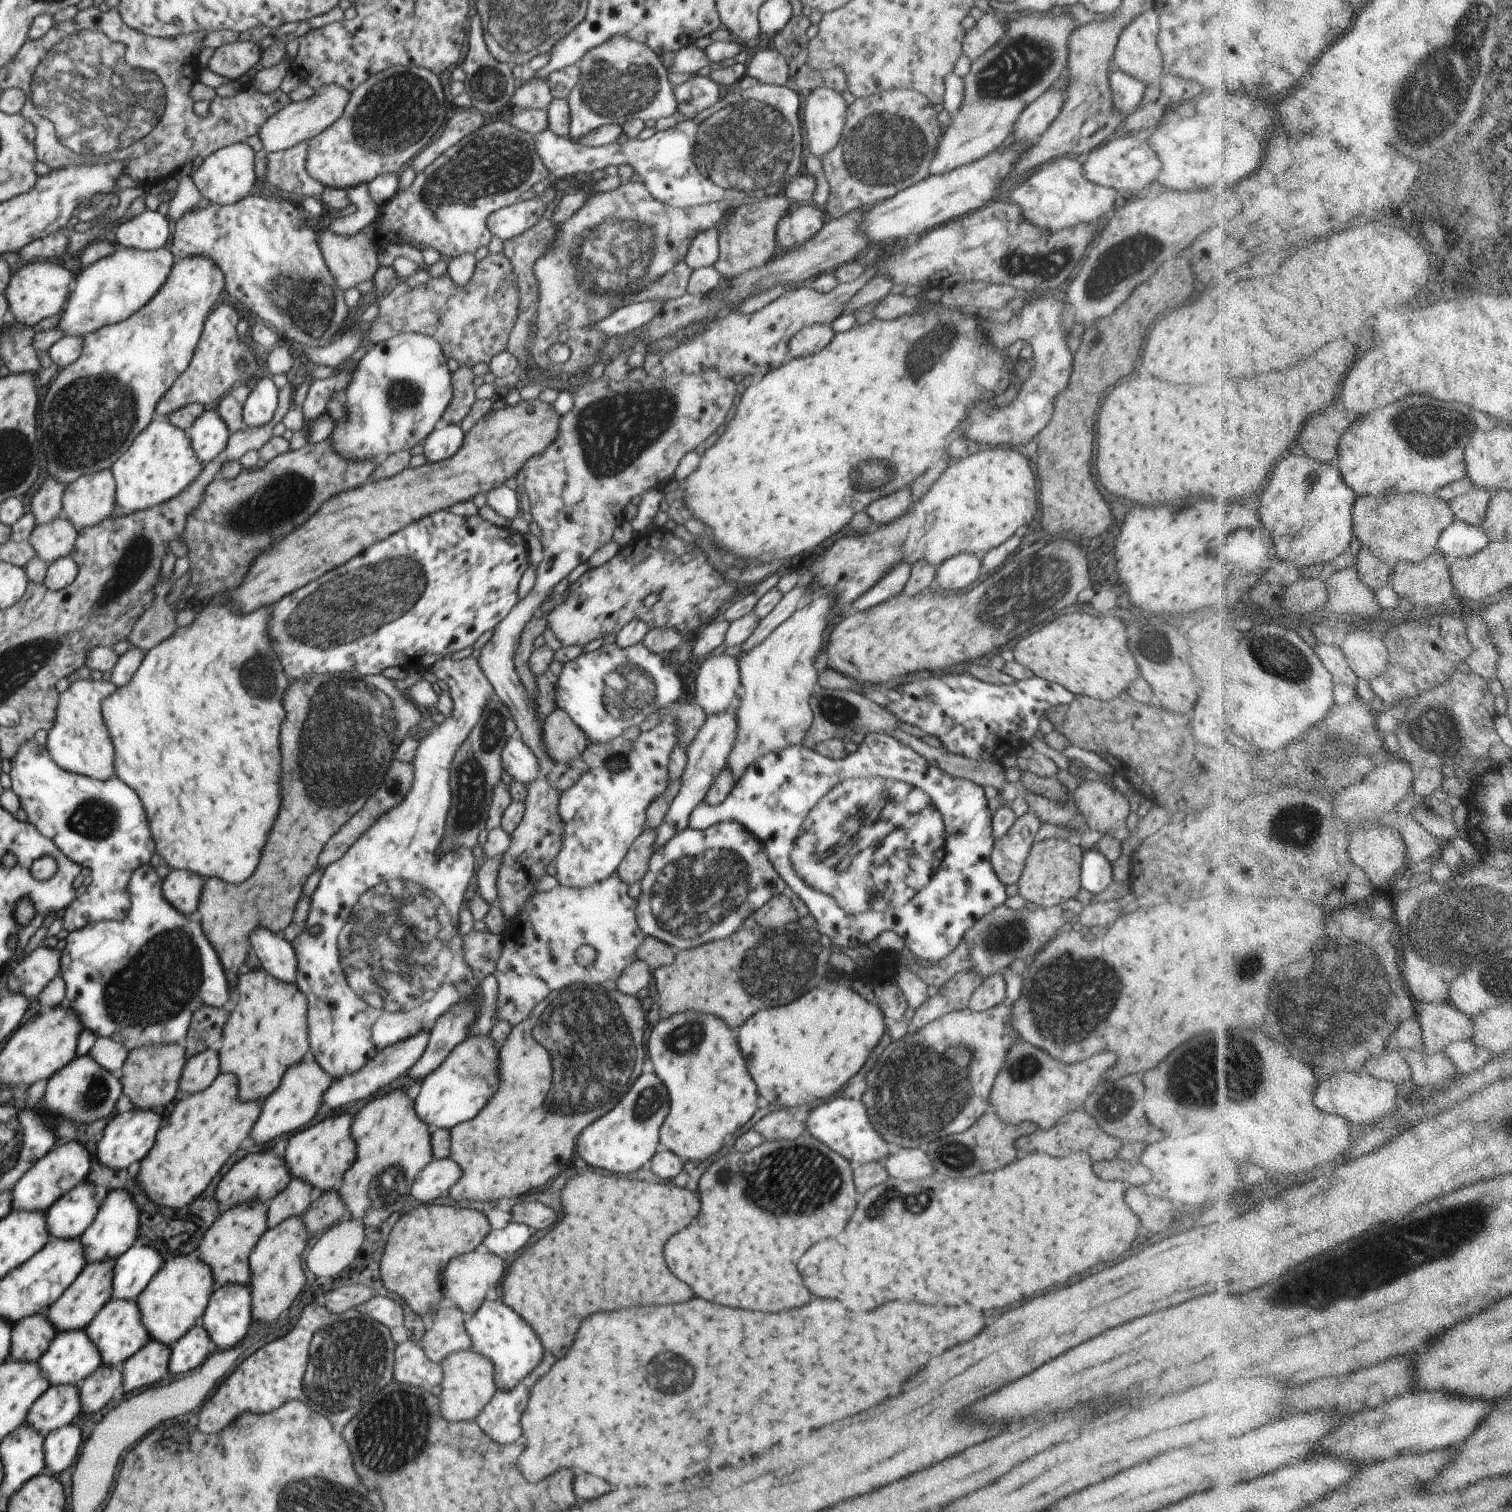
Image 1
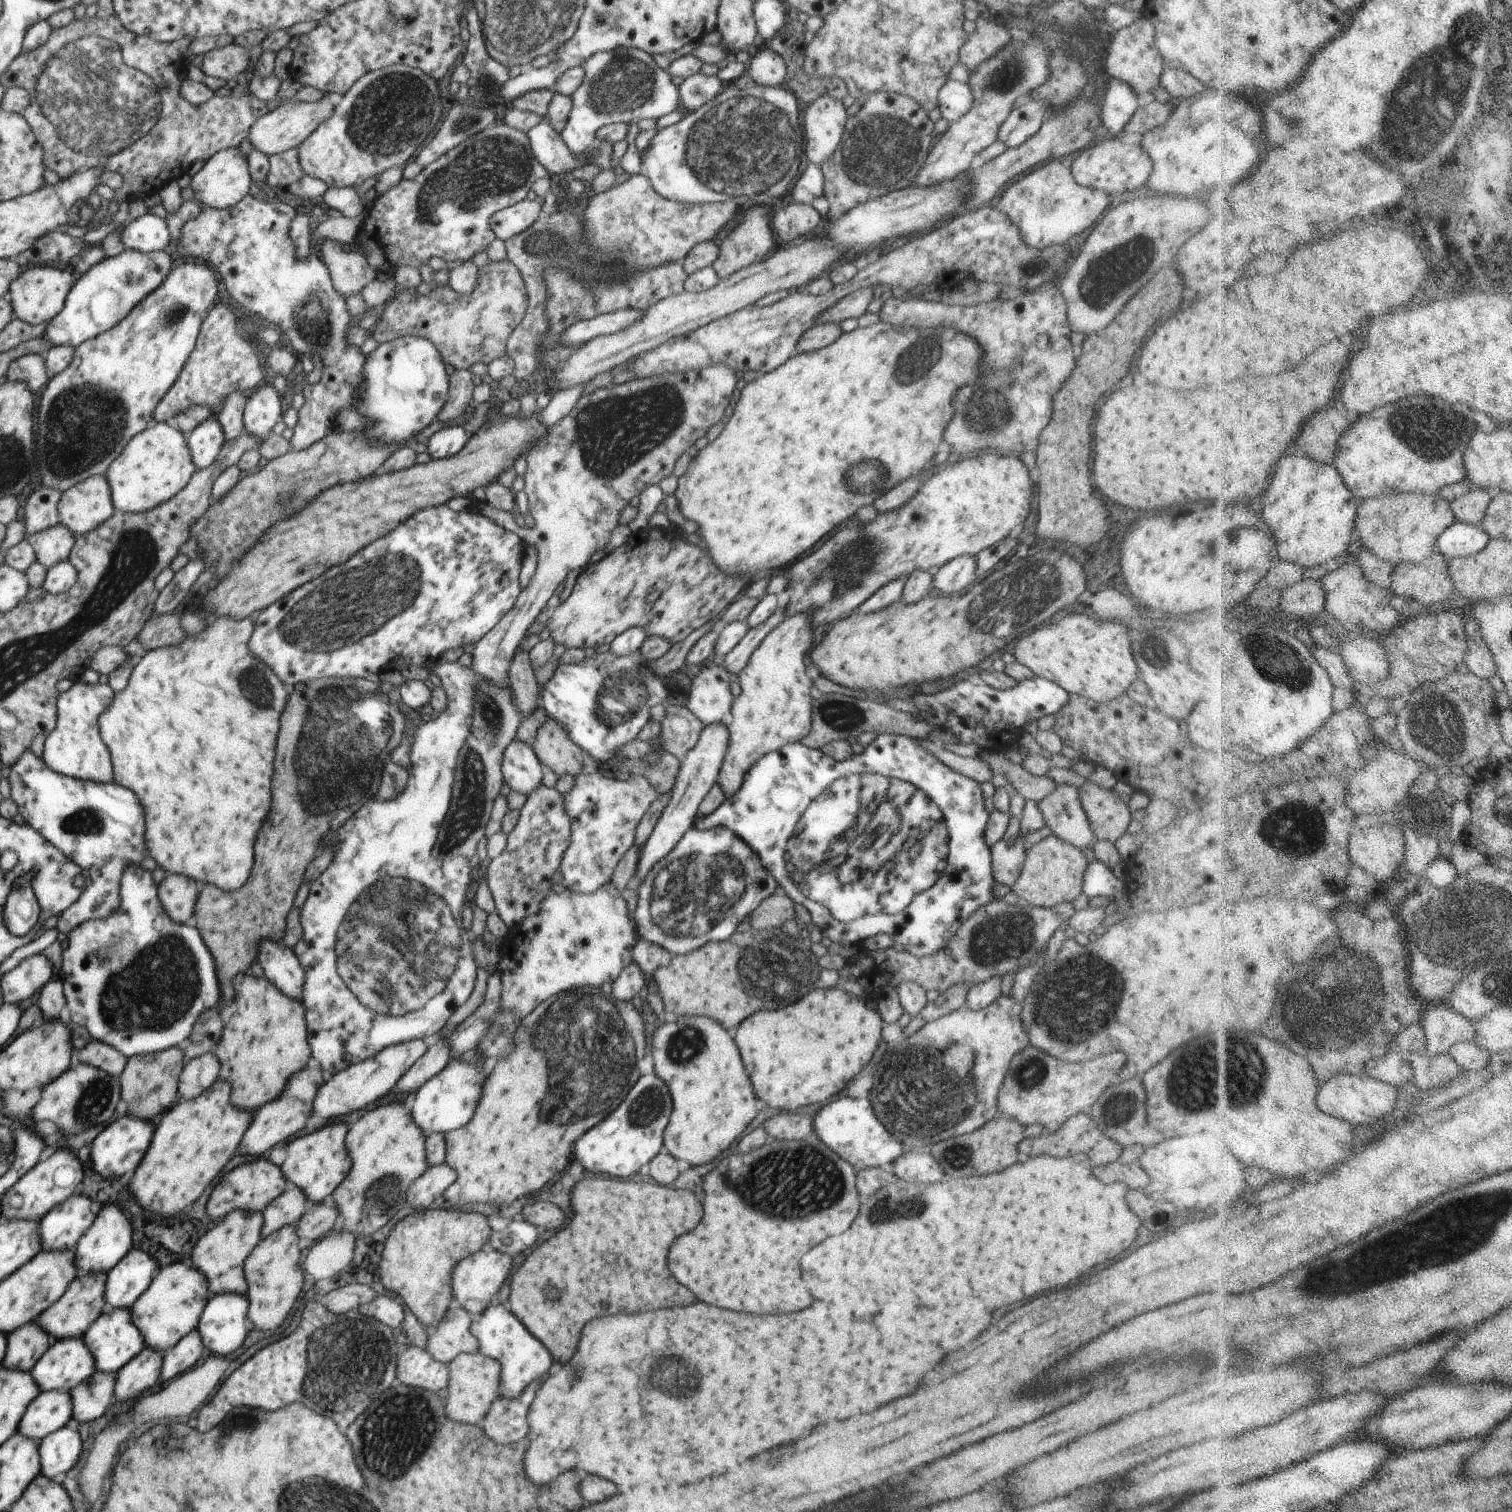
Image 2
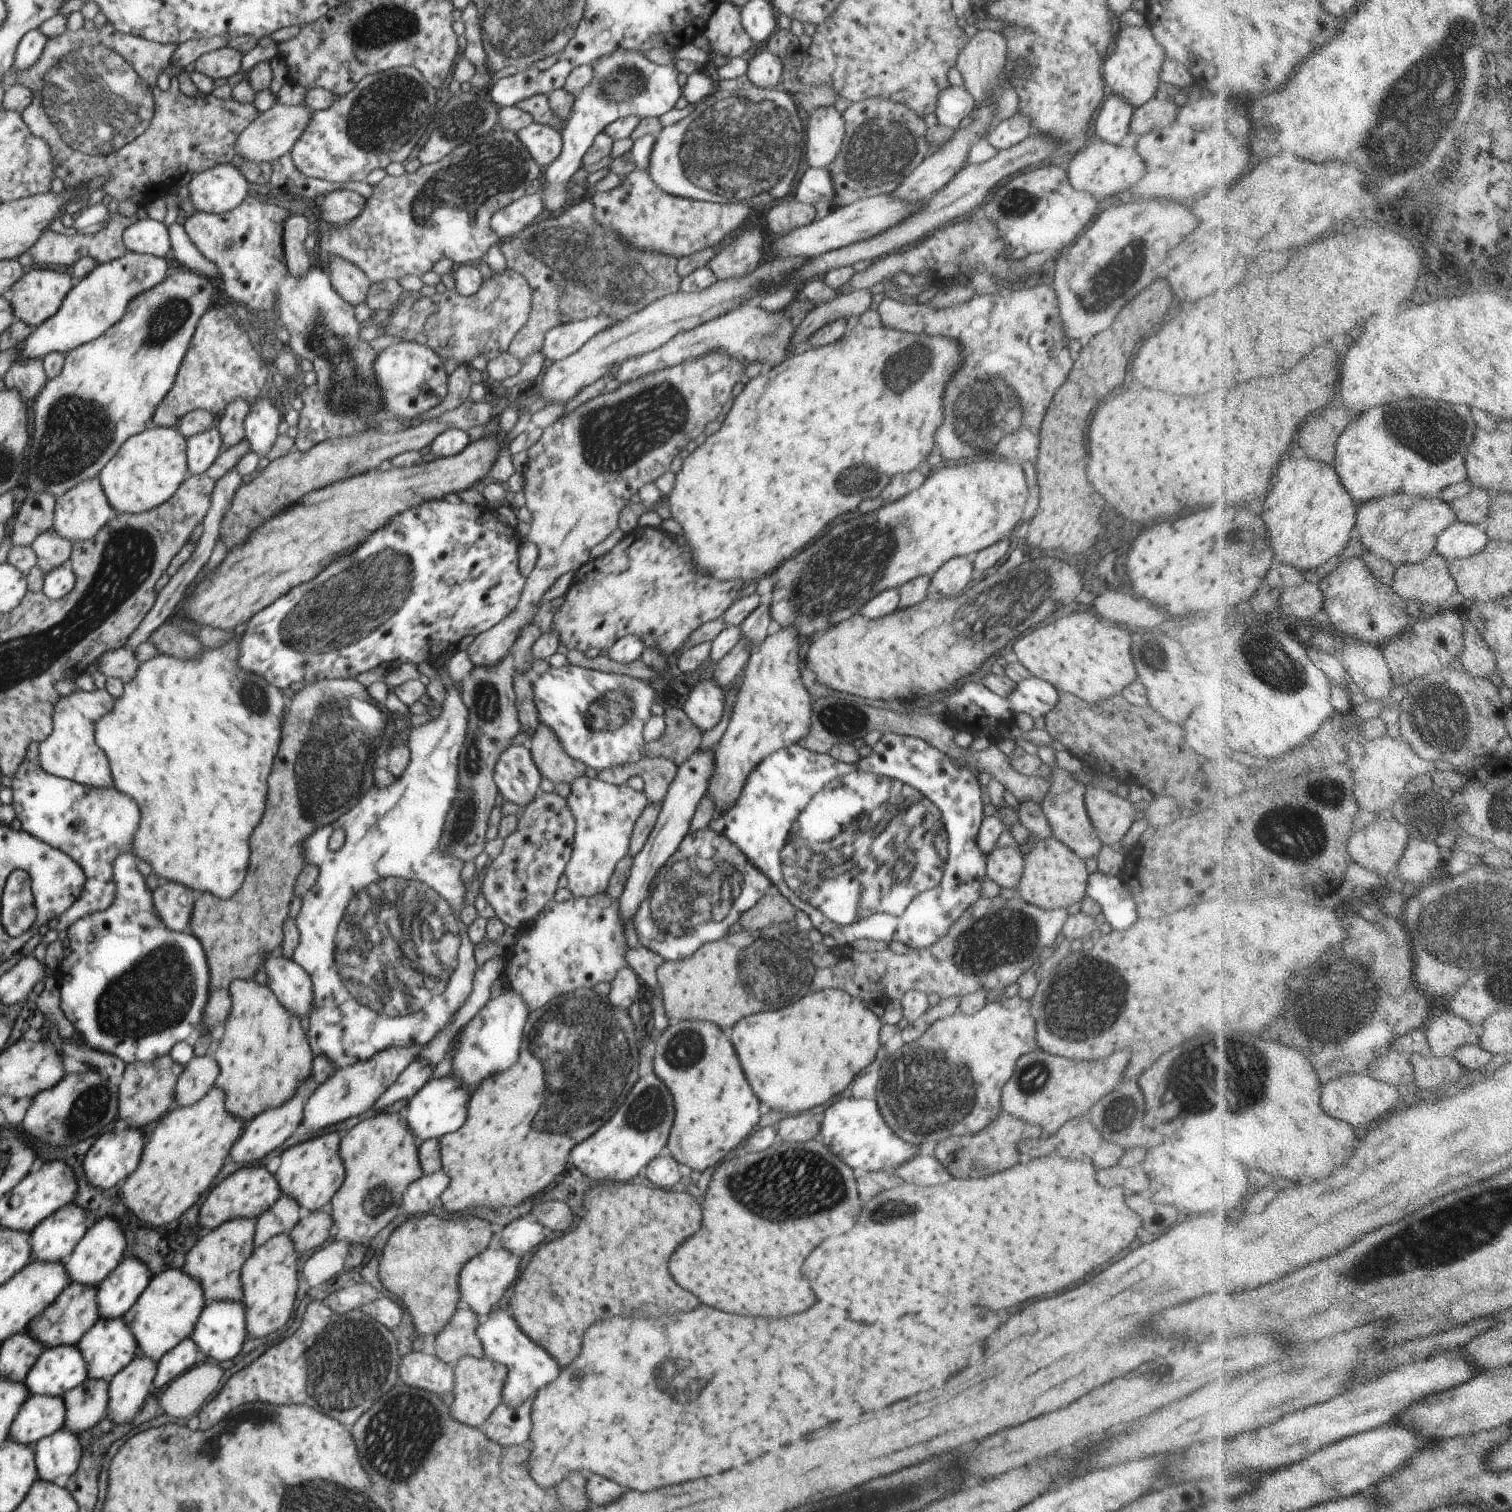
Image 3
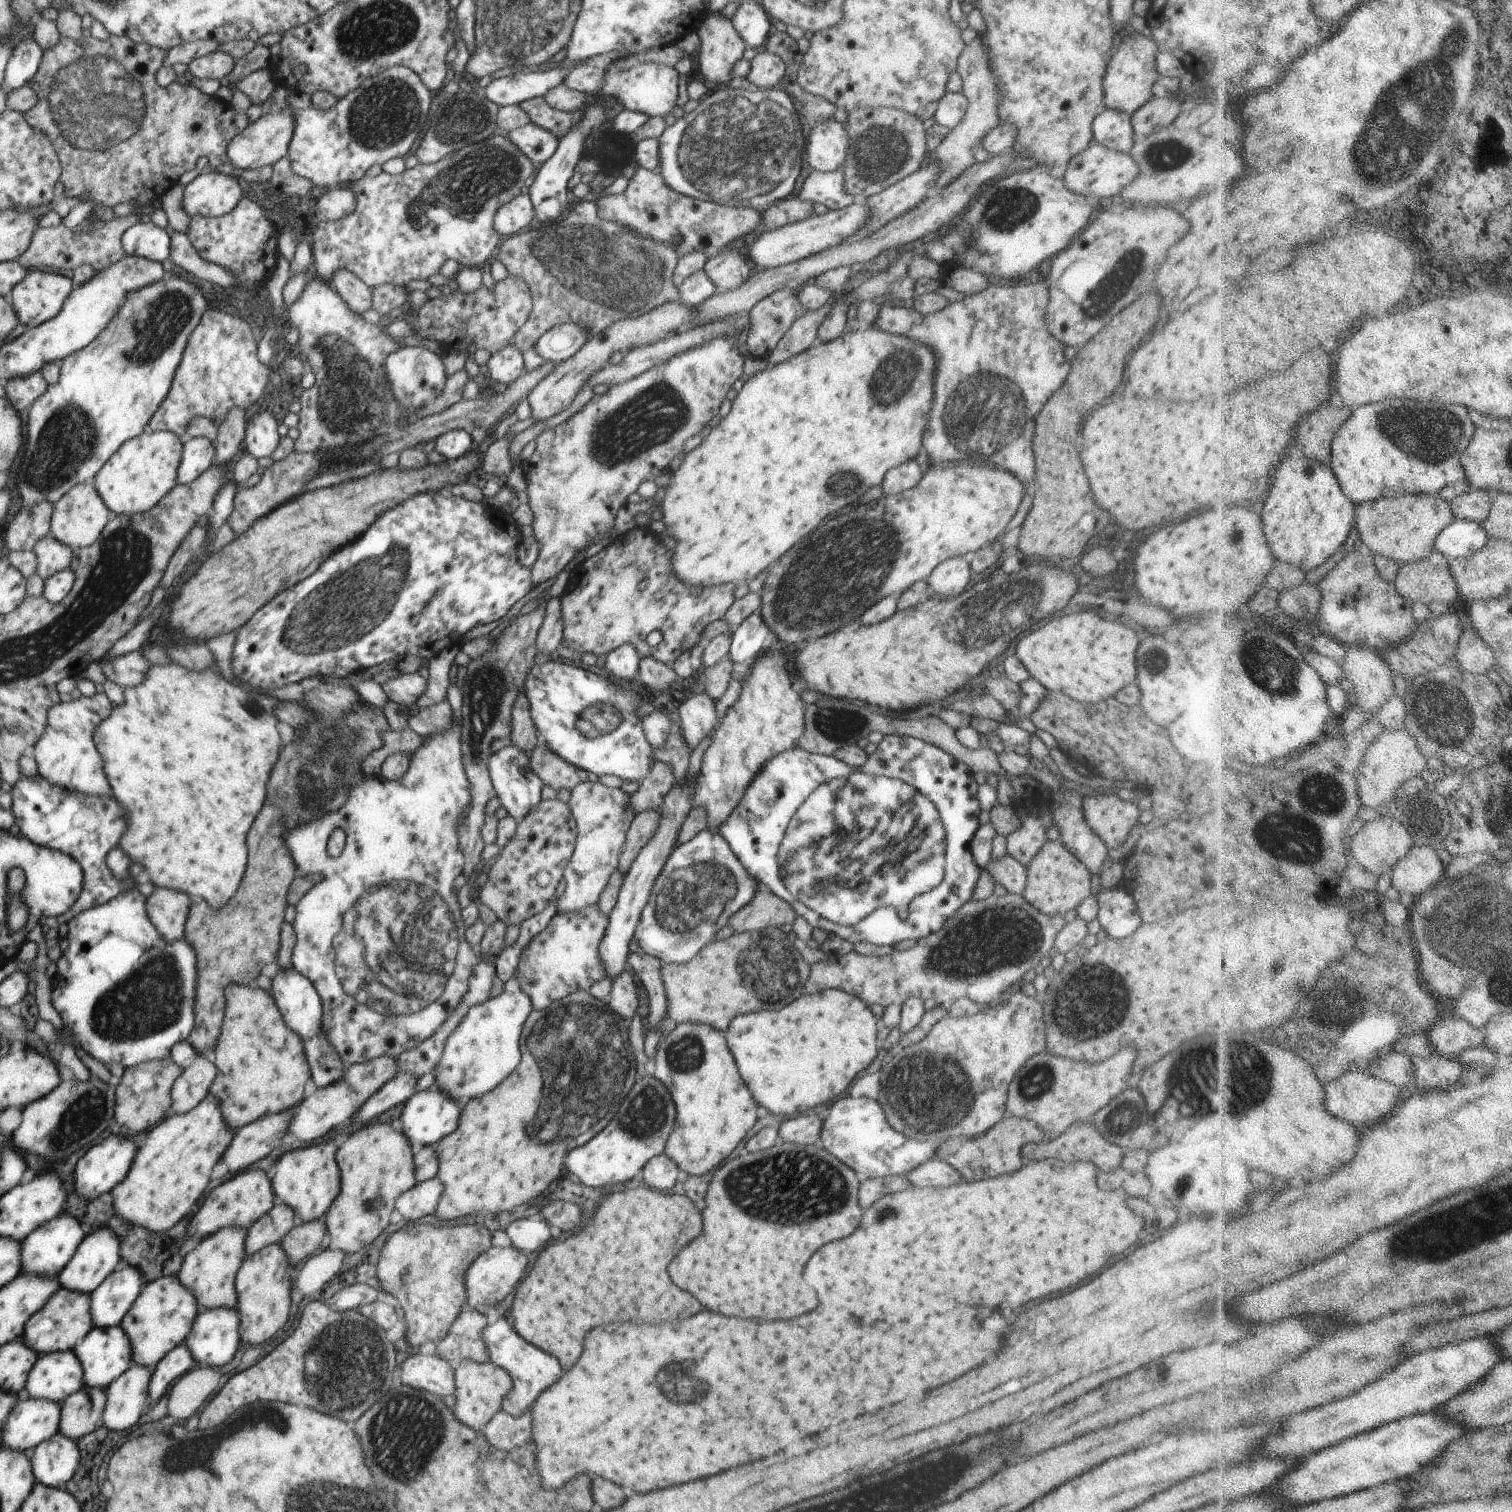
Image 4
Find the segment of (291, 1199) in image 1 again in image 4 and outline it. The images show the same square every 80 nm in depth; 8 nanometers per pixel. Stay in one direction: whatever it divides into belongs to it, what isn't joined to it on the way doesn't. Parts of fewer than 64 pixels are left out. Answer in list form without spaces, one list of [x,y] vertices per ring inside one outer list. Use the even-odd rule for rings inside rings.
[[[277,1202],[264,1216],[261,1216],[247,1232],[245,1251],[248,1256],[281,1240],[294,1228],[296,1213],[292,1207]]]

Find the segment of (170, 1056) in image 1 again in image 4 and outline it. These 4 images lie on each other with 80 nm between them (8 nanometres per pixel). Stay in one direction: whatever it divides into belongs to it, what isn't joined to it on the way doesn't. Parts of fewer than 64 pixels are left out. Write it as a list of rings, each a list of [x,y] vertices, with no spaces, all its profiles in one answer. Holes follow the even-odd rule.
[[[170,1058],[155,1060],[125,1069],[122,1081],[115,1087],[115,1118],[120,1124],[119,1135],[138,1138],[140,1132],[156,1126],[172,1114],[171,1090],[175,1080],[183,1073],[181,1066]]]

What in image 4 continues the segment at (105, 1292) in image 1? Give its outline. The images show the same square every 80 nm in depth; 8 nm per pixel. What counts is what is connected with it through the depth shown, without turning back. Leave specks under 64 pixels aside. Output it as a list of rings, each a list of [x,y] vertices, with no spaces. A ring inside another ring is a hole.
[[[60,1287],[49,1301],[28,1319],[22,1340],[26,1346],[33,1348],[40,1355],[56,1351],[64,1352],[73,1350],[76,1343],[81,1341],[94,1326],[90,1294]]]

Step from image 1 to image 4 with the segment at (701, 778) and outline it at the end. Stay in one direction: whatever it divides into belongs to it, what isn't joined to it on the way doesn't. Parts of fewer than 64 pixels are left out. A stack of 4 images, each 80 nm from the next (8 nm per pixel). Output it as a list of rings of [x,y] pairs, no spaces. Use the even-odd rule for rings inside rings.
[[[686,774],[684,777],[676,779],[673,787],[665,796],[662,807],[659,810],[661,816],[658,825],[659,829],[629,866],[619,890],[618,900],[609,914],[609,923],[599,946],[599,955],[607,977],[611,980],[614,980],[623,971],[624,963],[630,953],[628,944],[635,936],[636,925],[640,920],[645,904],[649,901],[653,884],[658,878],[659,872],[664,868],[670,853],[676,848],[680,829],[686,820],[689,810],[694,807],[692,799],[698,778],[695,777],[690,780],[685,778]]]

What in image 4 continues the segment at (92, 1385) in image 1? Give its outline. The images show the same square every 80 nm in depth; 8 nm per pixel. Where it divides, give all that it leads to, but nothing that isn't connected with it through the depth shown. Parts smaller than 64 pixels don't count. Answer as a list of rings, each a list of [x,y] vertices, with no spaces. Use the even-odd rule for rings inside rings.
[[[83,1386],[61,1403],[59,1434],[77,1441],[103,1424],[106,1390]]]

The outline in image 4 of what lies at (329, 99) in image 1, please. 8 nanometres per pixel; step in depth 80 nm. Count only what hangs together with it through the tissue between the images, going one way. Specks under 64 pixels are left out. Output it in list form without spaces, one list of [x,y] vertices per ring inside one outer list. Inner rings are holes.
[[[273,107],[267,114],[250,123],[240,134],[236,135],[227,148],[227,157],[234,168],[262,168],[273,165],[282,157],[288,156],[288,148],[295,129],[295,114],[286,107]]]

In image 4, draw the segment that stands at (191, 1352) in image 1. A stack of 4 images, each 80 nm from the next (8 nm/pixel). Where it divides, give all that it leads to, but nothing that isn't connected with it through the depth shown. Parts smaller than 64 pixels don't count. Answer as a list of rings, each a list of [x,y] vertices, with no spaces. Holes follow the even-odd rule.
[[[178,1345],[173,1348],[160,1362],[151,1374],[151,1379],[148,1385],[149,1402],[156,1402],[166,1394],[166,1390],[171,1387],[171,1384],[179,1379],[185,1372],[196,1367],[196,1362],[185,1345]]]

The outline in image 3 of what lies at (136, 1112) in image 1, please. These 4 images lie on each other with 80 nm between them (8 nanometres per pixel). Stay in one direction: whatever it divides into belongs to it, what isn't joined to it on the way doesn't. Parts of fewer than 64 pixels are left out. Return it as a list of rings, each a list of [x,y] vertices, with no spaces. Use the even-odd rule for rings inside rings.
[[[127,1125],[125,1128],[115,1128],[111,1132],[102,1133],[90,1147],[83,1160],[87,1180],[94,1186],[110,1189],[120,1184],[120,1180],[132,1174],[140,1162],[144,1148],[143,1129]]]

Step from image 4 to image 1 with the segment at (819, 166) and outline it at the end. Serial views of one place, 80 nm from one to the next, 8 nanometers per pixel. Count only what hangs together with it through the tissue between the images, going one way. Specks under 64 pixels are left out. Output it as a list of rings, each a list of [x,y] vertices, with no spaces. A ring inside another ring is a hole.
[[[826,86],[806,87],[806,106],[804,110],[803,130],[806,130],[806,142],[808,150],[813,155],[822,158],[831,148],[836,146],[843,134],[843,128],[847,117],[847,106],[841,93]]]

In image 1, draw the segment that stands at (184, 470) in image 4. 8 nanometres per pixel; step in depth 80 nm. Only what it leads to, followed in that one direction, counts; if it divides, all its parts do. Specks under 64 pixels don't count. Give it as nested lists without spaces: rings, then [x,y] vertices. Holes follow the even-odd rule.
[[[216,407],[205,408],[185,433],[203,464],[213,461],[226,448],[231,435]]]

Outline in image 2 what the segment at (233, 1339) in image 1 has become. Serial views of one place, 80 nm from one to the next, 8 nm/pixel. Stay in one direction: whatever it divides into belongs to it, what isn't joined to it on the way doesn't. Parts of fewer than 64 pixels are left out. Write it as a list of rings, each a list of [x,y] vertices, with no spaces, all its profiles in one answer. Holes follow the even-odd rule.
[[[220,1293],[209,1299],[196,1328],[206,1350],[220,1356],[238,1350],[250,1331],[248,1309],[246,1295]]]

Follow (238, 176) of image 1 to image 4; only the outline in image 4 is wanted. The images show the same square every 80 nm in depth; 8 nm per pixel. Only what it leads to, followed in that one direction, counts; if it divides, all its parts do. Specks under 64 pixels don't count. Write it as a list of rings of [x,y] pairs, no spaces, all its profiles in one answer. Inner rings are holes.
[[[208,170],[196,175],[195,179],[186,182],[183,206],[191,218],[194,215],[219,217],[228,214],[245,195],[246,191],[242,190],[242,186],[240,186],[238,179],[234,175]]]

